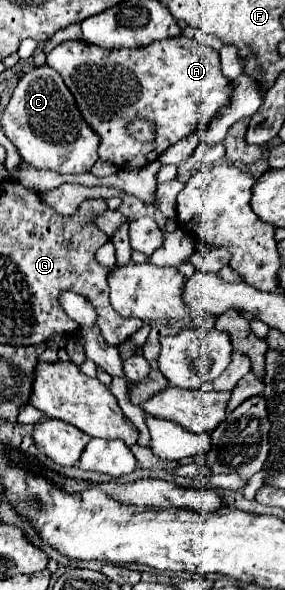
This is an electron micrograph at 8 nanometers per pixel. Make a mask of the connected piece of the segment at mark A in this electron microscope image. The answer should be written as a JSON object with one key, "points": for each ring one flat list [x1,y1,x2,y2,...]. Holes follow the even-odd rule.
{"points":[[184,35,138,49,114,51,84,41,62,41,46,55,46,63,64,77,84,121,100,135,98,157,120,169,146,167,202,123,210,125,228,107,234,87,220,71,218,53],[132,119,152,119,156,123,156,139,152,143,134,139,124,127]]}

